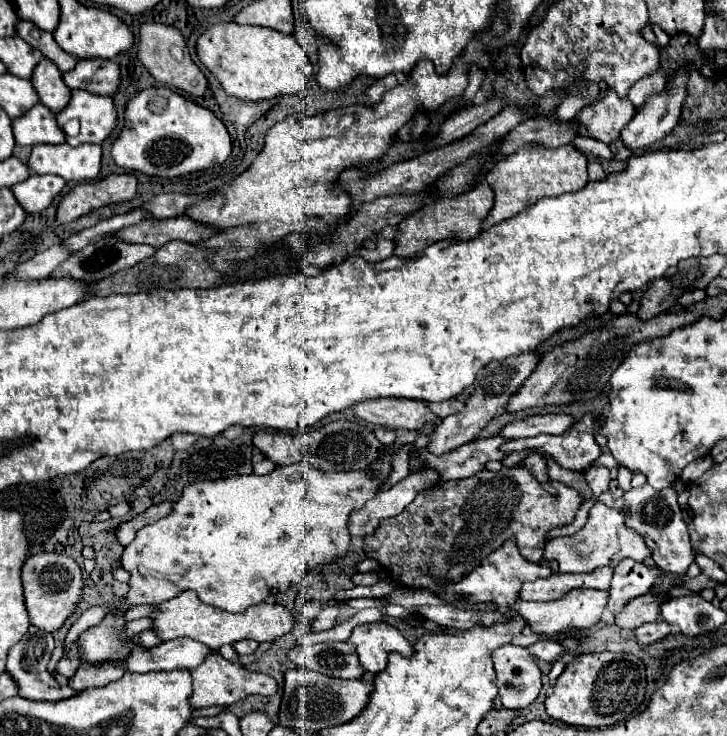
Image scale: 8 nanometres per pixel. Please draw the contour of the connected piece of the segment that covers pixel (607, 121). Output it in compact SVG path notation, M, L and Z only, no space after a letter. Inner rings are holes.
M607 90L603 100L587 104L579 110L575 116L577 134L611 144L619 140L619 132L631 116L635 116L635 106L627 98L619 100L615 92Z

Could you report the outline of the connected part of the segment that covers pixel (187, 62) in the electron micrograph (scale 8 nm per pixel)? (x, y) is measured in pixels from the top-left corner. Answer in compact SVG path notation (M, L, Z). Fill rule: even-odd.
M147 22L147 24L141 24L141 30L139 30L139 46L137 46L137 58L141 60L141 64L149 70L149 74L171 86L171 88L177 88L181 92L187 92L191 96L203 96L203 92L207 90L207 80L203 76L203 72L193 64L191 56L189 56L189 50L185 46L185 40L181 36L181 32L175 28L175 26L167 26L167 24L157 24L157 22ZM175 48L181 48L183 52L183 58L177 60L173 56L173 50Z

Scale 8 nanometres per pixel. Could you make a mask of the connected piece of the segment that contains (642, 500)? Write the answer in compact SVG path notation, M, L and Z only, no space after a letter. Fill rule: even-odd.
M645 484L641 488L631 488L619 500L613 498L611 490L605 490L595 502L613 506L613 508L623 510L623 512L629 512L625 524L643 536L645 544L651 548L651 558L655 560L655 564L659 568L663 568L665 572L671 572L671 574L687 572L687 566L695 560L695 552L693 552L691 540L689 540L687 526L683 522L681 508L677 504L677 492L673 488L655 490L649 484Z

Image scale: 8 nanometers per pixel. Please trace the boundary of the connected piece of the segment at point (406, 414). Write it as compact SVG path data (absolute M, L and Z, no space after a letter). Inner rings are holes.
M365 400L355 406L351 406L353 414L365 422L385 426L389 430L419 430L427 422L439 424L441 418L437 418L425 402L419 400Z

